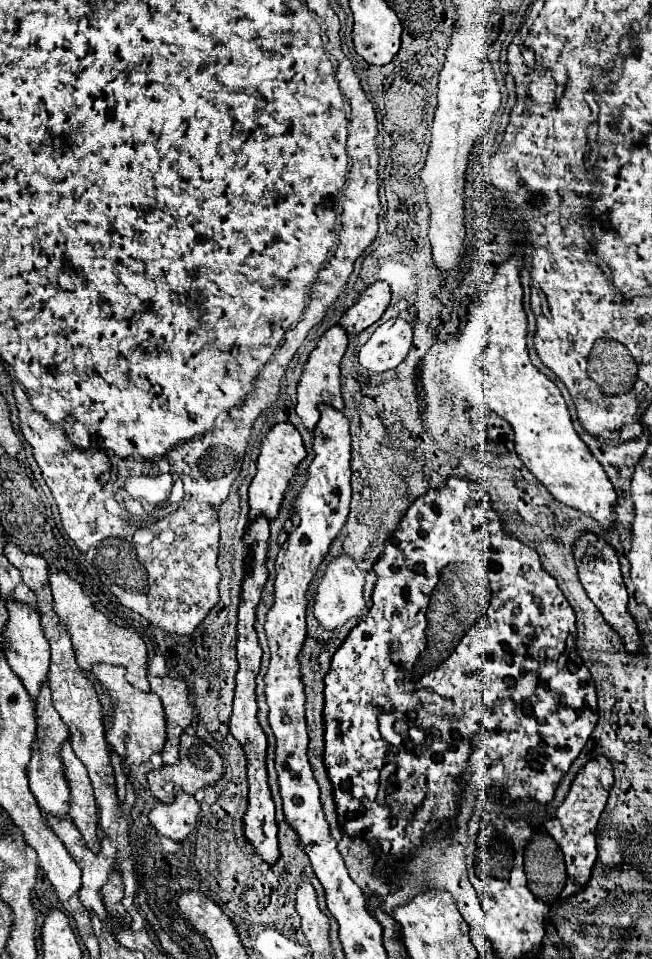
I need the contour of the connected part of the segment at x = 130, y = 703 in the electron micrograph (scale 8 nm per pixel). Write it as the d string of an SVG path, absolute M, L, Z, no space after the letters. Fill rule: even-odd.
M95 665L91 671L103 687L111 693L113 701L113 715L111 719L105 719L105 735L107 743L121 755L125 765L141 765L147 763L155 753L163 751L165 745L165 711L161 705L161 699L153 693L143 693L135 687L131 687L125 679L125 669L115 665Z

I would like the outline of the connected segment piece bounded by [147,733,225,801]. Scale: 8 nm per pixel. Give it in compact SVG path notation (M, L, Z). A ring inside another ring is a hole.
M183 733L183 739L181 739L181 745L179 745L179 751L181 751L179 763L175 763L175 765L165 765L161 771L151 771L151 773L147 775L147 781L149 781L151 793L153 793L157 799L161 799L161 801L171 799L171 795L173 795L173 793L177 793L177 791L185 791L185 793L191 793L191 795L193 795L195 791L205 789L205 787L209 787L209 785L217 785L217 781L221 781L221 779L223 779L223 773L225 773L223 759L221 759L221 755L219 755L211 745L207 745L203 739ZM169 781L173 781L173 785L175 785L175 787L173 787L173 793L167 793L167 791L165 791L165 785L167 785Z

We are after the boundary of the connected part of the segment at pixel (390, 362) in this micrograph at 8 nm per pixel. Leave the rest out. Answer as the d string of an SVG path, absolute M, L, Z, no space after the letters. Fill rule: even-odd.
M389 319L377 327L369 341L359 351L359 363L369 371L387 371L397 367L409 347L413 329L405 319Z

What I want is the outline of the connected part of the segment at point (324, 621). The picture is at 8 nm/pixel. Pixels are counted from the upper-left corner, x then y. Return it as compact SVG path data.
M339 555L331 563L327 563L327 569L315 589L313 611L315 611L315 617L319 619L319 623L325 629L333 631L333 629L341 627L343 623L347 623L351 617L361 617L361 613L365 609L363 585L365 585L365 575L357 569L355 561L349 555Z

